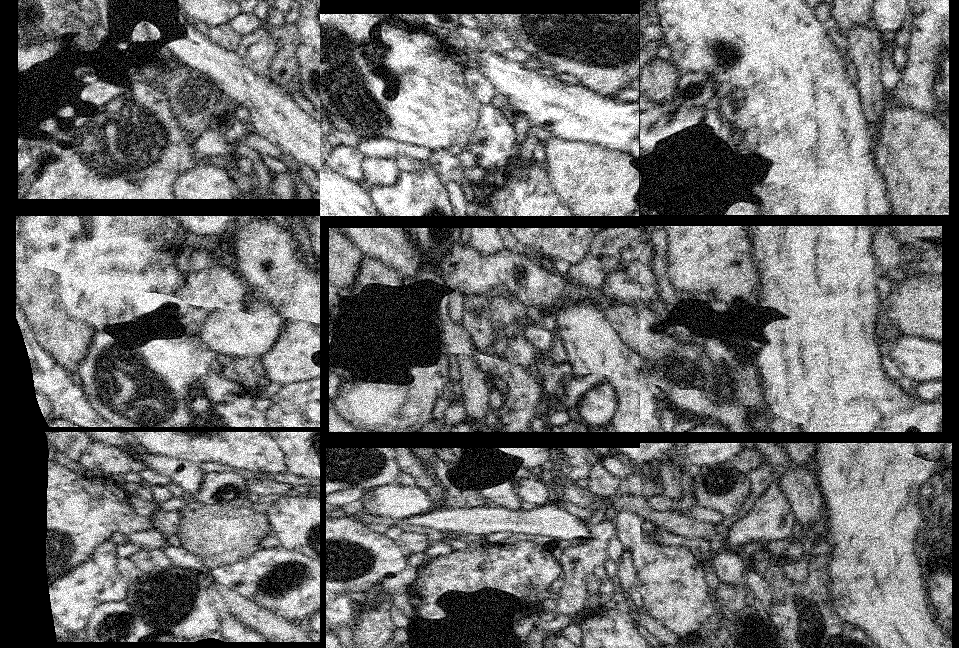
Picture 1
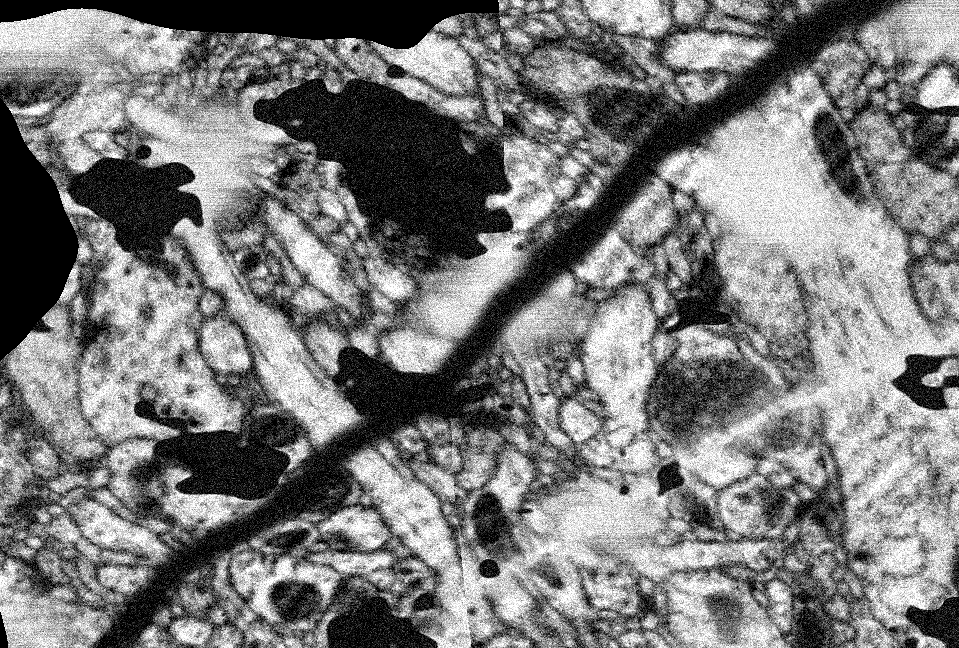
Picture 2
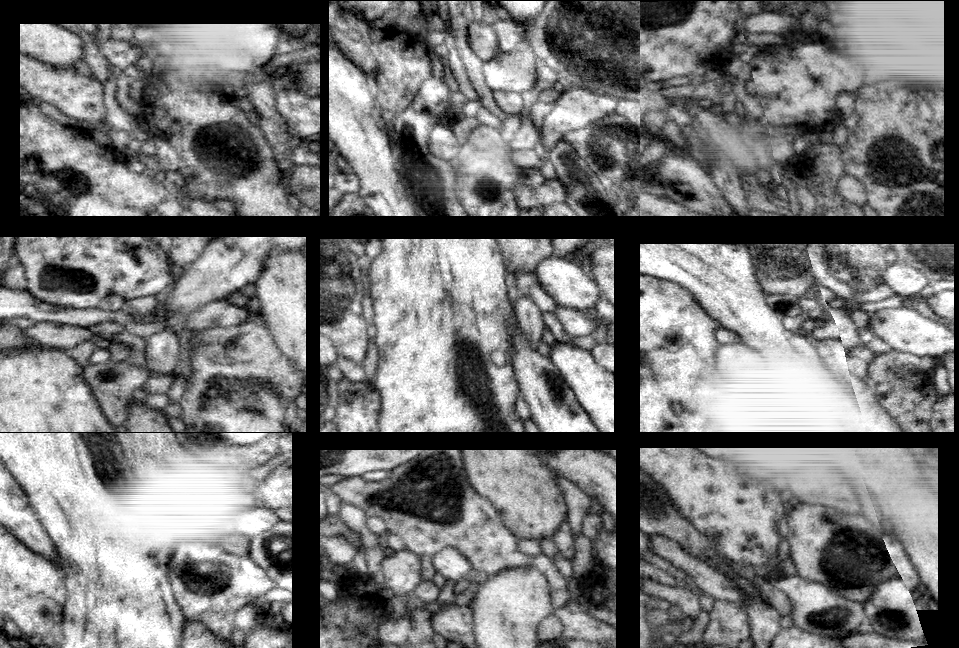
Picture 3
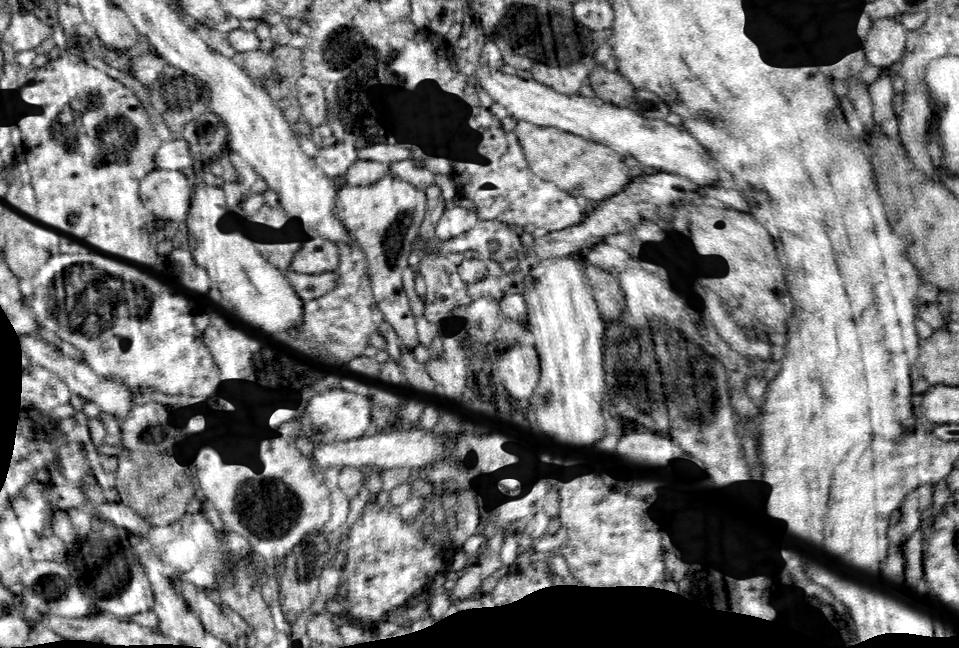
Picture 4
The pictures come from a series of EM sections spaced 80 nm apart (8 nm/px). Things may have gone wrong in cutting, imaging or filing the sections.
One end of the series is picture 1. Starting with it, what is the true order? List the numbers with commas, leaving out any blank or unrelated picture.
1, 4, 2, 3

